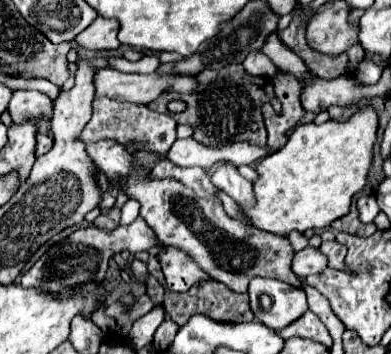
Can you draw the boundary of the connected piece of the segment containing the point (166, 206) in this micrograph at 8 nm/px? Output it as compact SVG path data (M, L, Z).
M99 140L97 144L87 144L87 154L91 160L111 178L123 176L123 182L119 182L117 188L127 188L127 194L135 198L141 204L141 218L151 226L151 230L157 234L161 244L179 248L181 252L189 252L189 256L207 272L211 278L227 284L235 292L247 292L247 284L255 276L267 276L267 278L279 278L287 280L291 286L301 286L301 280L291 270L293 260L293 248L287 242L287 238L271 236L271 232L259 232L259 228L245 226L243 222L237 222L229 218L219 202L209 202L203 198L197 198L187 186L183 186L177 180L149 180L149 172L133 172L131 174L131 154L125 152L121 144L115 144L115 140Z

